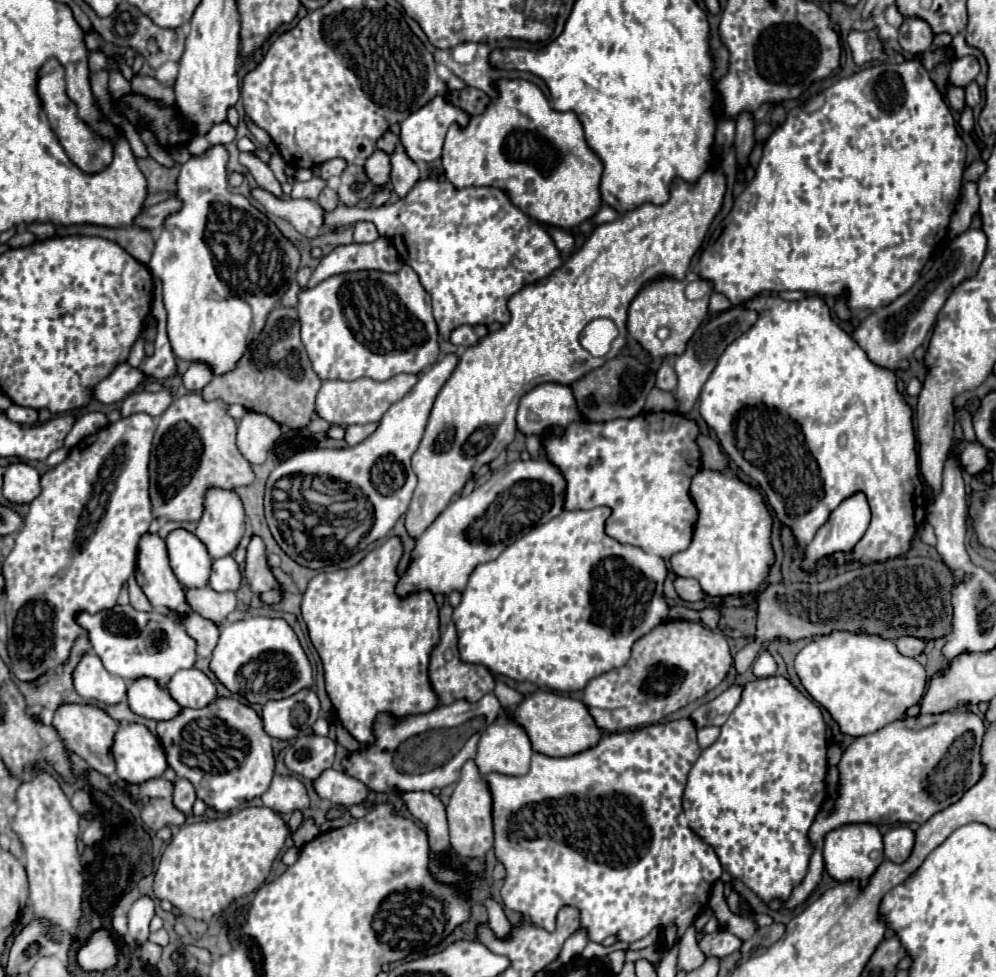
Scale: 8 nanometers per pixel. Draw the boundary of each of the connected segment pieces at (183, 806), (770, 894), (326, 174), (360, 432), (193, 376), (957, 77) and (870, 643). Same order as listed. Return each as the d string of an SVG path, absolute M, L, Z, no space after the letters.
M180 778L174 786L174 798L178 798L178 810L188 814L192 810L192 804L196 800L196 792L192 788L192 784L184 778Z
M770 676L770 678L758 678L754 682L748 682L742 688L742 698L740 698L738 706L734 708L734 712L730 714L730 718L726 720L726 724L720 728L720 738L712 746L702 750L700 758L696 760L696 764L690 770L688 784L686 784L686 790L684 790L684 814L688 818L692 832L698 838L702 838L708 846L712 846L722 868L730 876L740 880L746 888L750 888L762 902L772 902L772 900L786 902L790 898L792 890L804 880L804 876L808 872L808 862L810 862L810 856L814 852L812 842L808 838L808 830L810 830L816 814L820 812L822 804L828 800L828 792L826 792L826 770L828 770L826 750L828 750L828 746L826 746L826 724L824 724L820 708L810 698L806 698L800 690L796 690L786 678Z
M328 160L328 162L324 162L324 164L318 166L318 170L320 170L318 176L322 180L328 180L330 176L340 176L344 168L346 168L346 162L344 160Z
M364 424L364 426L348 426L346 428L346 442L348 446L356 446L360 444L362 440L366 440L374 430L378 428L378 424Z
M192 362L190 368L186 370L186 374L182 376L188 392L200 392L212 378L214 378L214 372L204 362Z
M964 56L964 58L956 58L950 66L950 76L948 80L954 86L968 86L980 72L980 64L974 56Z
M832 630L830 634L816 636L796 654L794 668L806 692L824 706L840 724L840 730L850 736L864 736L900 720L926 692L924 666L914 658L902 656L894 640L876 634Z

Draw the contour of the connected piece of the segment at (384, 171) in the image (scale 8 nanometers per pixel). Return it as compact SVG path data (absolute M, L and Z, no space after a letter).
M374 150L372 156L366 158L364 162L364 170L368 172L368 178L380 186L380 184L386 184L388 182L388 168L390 168L390 156L382 150Z

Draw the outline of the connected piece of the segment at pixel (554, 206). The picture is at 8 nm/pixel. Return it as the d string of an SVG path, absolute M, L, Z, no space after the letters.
M504 80L504 84L500 84L500 96L492 100L484 114L472 116L464 130L456 124L448 130L442 152L442 168L446 180L450 180L456 188L496 186L508 192L510 200L532 220L564 230L590 220L602 206L600 172L604 166L588 148L580 120L574 112L552 110L542 90L524 80Z

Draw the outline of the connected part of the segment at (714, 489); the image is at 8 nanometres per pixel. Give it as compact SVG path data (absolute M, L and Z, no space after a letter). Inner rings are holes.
M702 468L690 480L690 498L698 508L698 518L694 524L694 534L692 534L690 546L670 558L670 566L672 566L674 574L696 578L702 592L708 596L718 596L718 598L726 598L726 596L752 598L752 596L756 596L766 586L770 566L774 564L774 558L776 558L774 550L772 550L772 542L770 542L772 516L766 508L762 494L736 476L728 476L718 470Z

